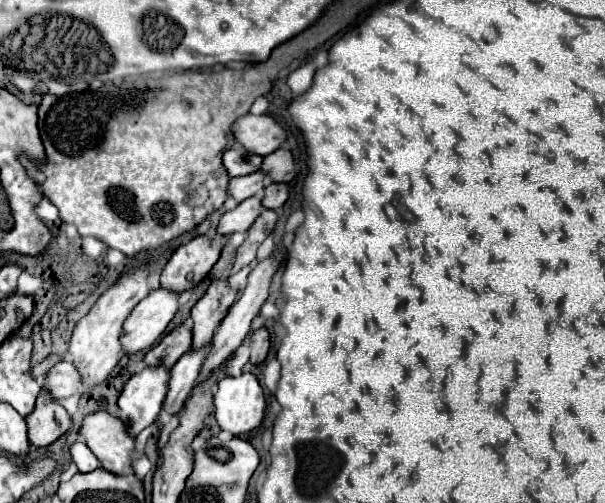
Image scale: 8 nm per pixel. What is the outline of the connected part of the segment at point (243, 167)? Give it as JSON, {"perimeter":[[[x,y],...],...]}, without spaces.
{"perimeter":[[[233,146],[223,154],[223,164],[227,168],[227,174],[233,176],[247,176],[259,170],[263,158],[257,154],[249,154],[247,150],[241,150],[241,146]]]}

